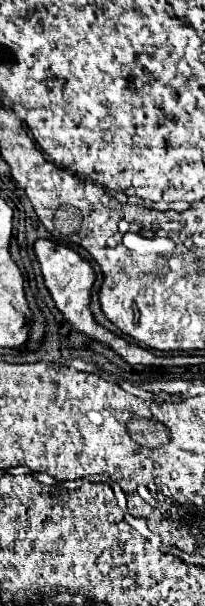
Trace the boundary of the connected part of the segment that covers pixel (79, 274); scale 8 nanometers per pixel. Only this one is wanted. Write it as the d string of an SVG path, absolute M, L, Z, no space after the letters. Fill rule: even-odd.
M37 239L35 241L35 255L41 263L41 273L43 273L43 279L45 279L45 285L57 305L57 309L65 315L65 319L81 333L109 345L117 355L121 355L127 363L131 365L165 365L165 357L155 357L151 351L139 347L139 345L131 345L127 343L125 339L117 337L115 333L107 331L103 325L99 325L89 309L89 303L91 303L91 287L95 283L95 271L91 267L91 263L87 259L83 259L75 249L71 247L65 247L65 245L59 245L59 243L53 243L49 239ZM163 359L163 361L161 361Z

